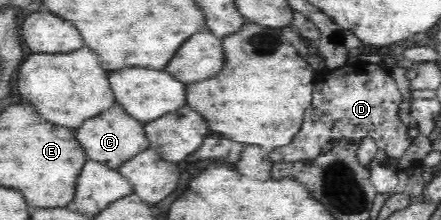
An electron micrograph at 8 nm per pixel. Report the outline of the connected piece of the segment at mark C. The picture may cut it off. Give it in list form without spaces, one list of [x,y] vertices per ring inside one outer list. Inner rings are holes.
[[[115,103],[111,109],[95,115],[95,117],[89,117],[87,121],[83,121],[75,129],[75,139],[83,147],[83,151],[85,151],[85,155],[89,159],[95,159],[95,161],[102,163],[105,167],[115,170],[118,165],[149,147],[147,145],[147,137],[143,135],[145,132],[143,127],[141,127],[142,124],[142,122],[133,119],[128,113],[125,113]]]

